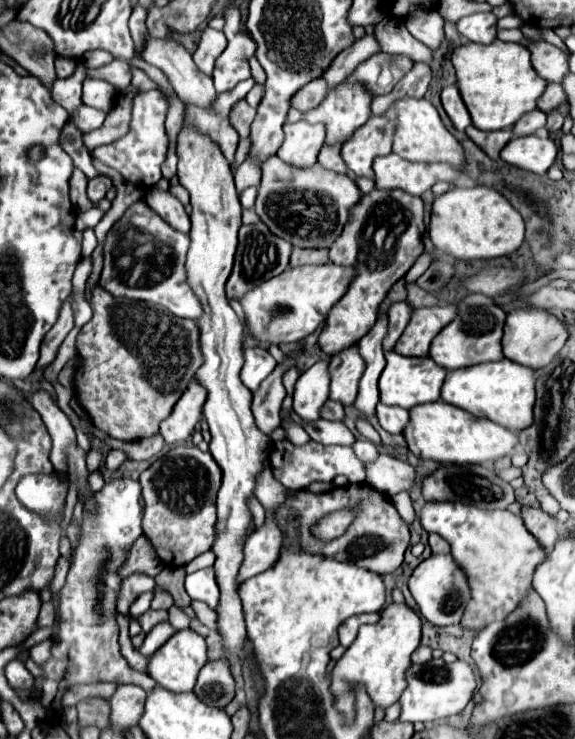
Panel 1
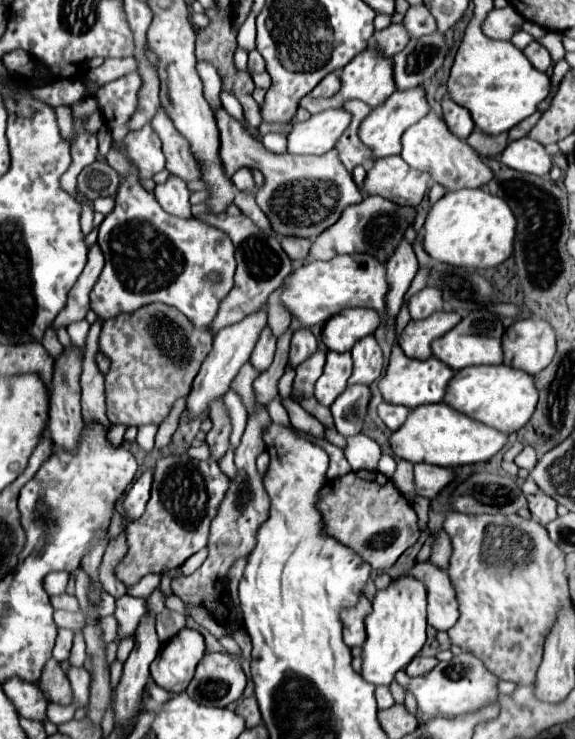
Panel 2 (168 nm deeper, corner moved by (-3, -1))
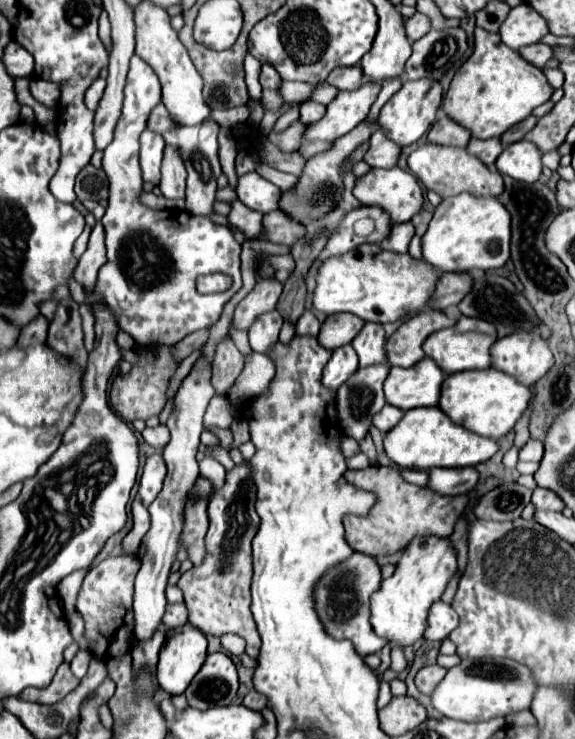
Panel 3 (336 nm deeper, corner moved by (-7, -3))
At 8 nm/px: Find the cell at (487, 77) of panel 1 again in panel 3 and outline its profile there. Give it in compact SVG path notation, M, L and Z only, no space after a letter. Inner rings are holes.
M474 29L474 51L468 61L454 75L450 89L442 101L442 109L452 115L460 125L468 127L472 137L492 139L506 133L516 123L524 121L538 105L546 103L552 95L542 69L534 67L520 57L518 51L504 47L498 33Z

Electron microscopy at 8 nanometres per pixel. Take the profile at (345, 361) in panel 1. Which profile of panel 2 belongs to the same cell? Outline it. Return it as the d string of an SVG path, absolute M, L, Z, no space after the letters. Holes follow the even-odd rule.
M374 335L362 337L352 347L350 353L354 359L354 371L352 371L352 377L348 379L348 385L354 385L354 383L370 385L374 379L380 377L382 367L384 367L384 357Z

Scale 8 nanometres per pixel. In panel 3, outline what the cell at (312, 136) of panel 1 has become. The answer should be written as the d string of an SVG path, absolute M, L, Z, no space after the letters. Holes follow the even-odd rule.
M364 83L356 91L340 91L338 97L328 105L326 115L304 129L302 141L334 143L338 137L346 135L366 119L378 91L380 87L372 87L372 83Z

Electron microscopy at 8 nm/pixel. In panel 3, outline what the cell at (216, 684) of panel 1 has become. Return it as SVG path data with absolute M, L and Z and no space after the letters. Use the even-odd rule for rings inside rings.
M212 653L186 689L190 707L210 709L230 705L238 691L238 673L228 653Z

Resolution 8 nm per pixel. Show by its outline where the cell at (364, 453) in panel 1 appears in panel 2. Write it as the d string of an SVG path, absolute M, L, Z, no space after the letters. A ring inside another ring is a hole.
M382 455L380 463L378 463L378 471L384 473L386 477L392 477L394 471L396 471L396 461L394 461L394 457L392 457L392 455Z

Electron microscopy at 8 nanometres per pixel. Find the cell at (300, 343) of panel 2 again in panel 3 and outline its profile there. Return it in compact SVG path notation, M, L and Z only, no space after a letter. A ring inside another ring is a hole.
M306 311L296 323L296 335L298 337L304 337L304 335L318 337L318 333L320 333L320 321L316 319L316 315L312 311Z

